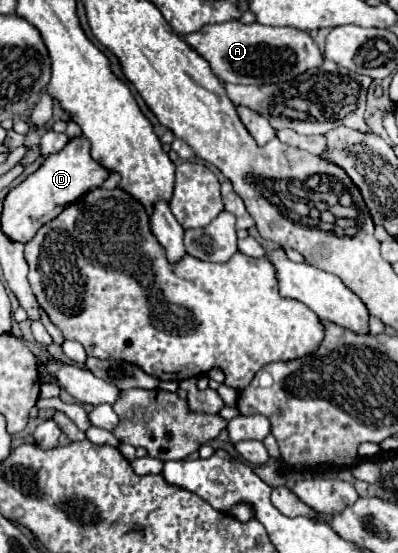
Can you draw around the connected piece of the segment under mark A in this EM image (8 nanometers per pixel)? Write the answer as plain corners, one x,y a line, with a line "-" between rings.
231,20
223,24
209,24
199,32
185,36
183,40
211,64
213,74
221,82
255,86
281,84
285,80
295,80
303,72
323,64
323,54
315,40
307,32
289,26
273,28
259,22
241,24
239,20

